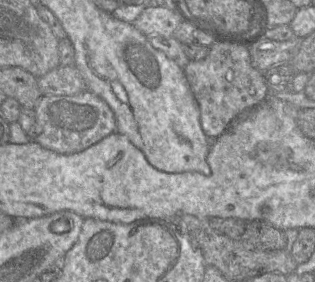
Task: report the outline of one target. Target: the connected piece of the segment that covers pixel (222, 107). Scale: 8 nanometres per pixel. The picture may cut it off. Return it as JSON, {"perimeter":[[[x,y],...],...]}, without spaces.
{"perimeter":[[[214,41],[209,49],[207,57],[199,61],[190,60],[183,70],[199,105],[202,130],[210,140],[214,140],[224,133],[239,116],[264,101],[269,95],[269,89],[263,73],[252,65],[247,46]]]}

